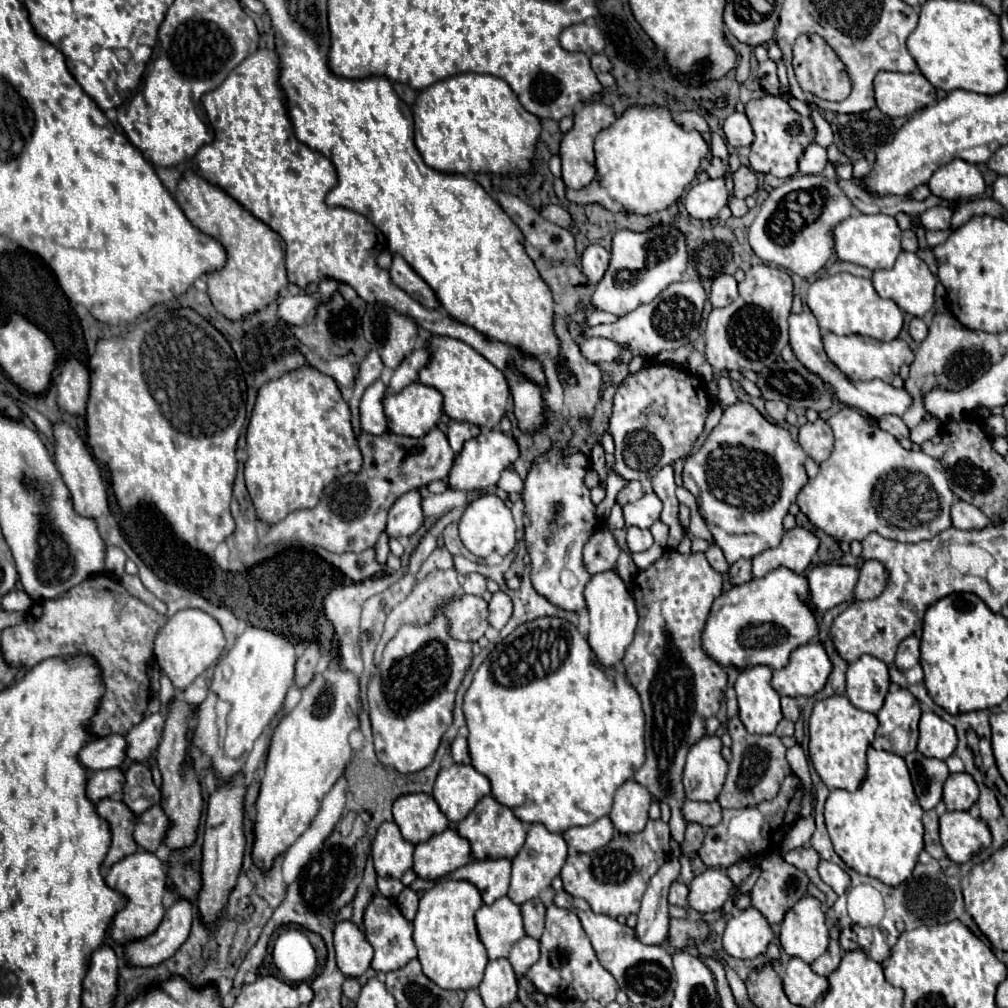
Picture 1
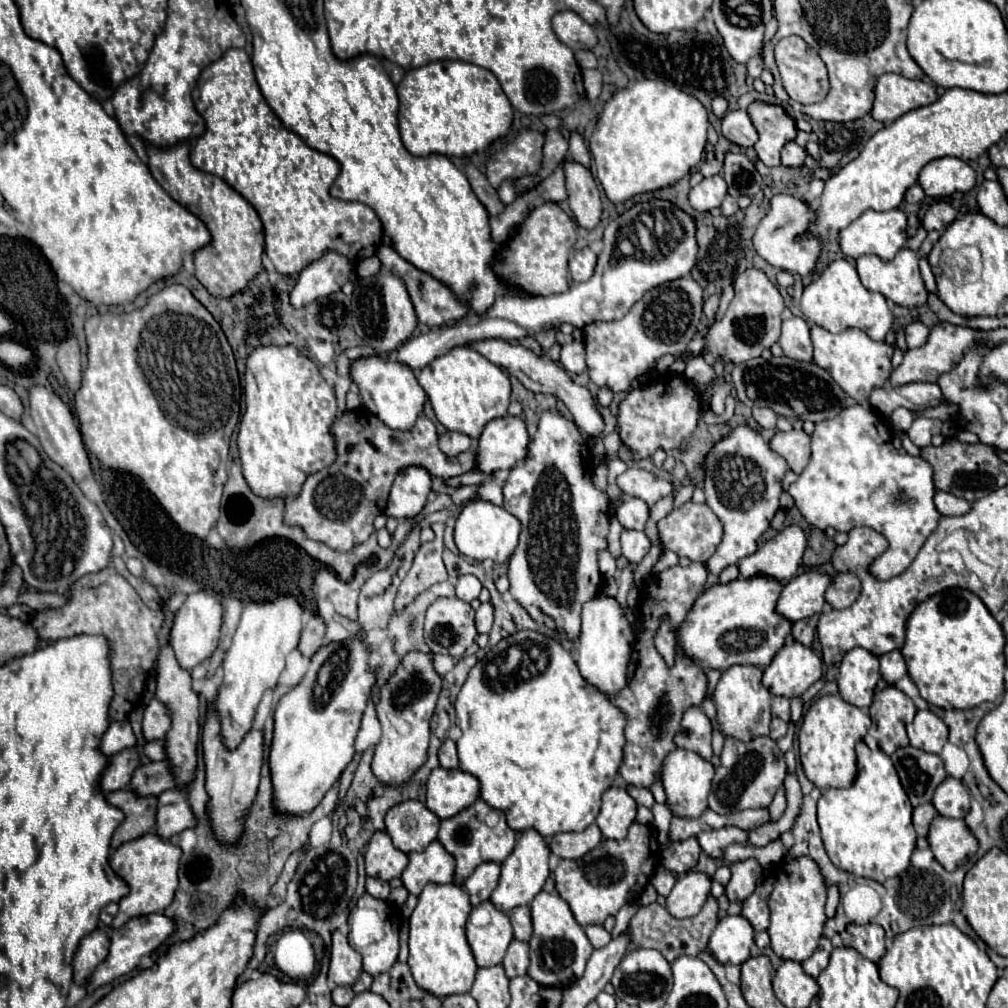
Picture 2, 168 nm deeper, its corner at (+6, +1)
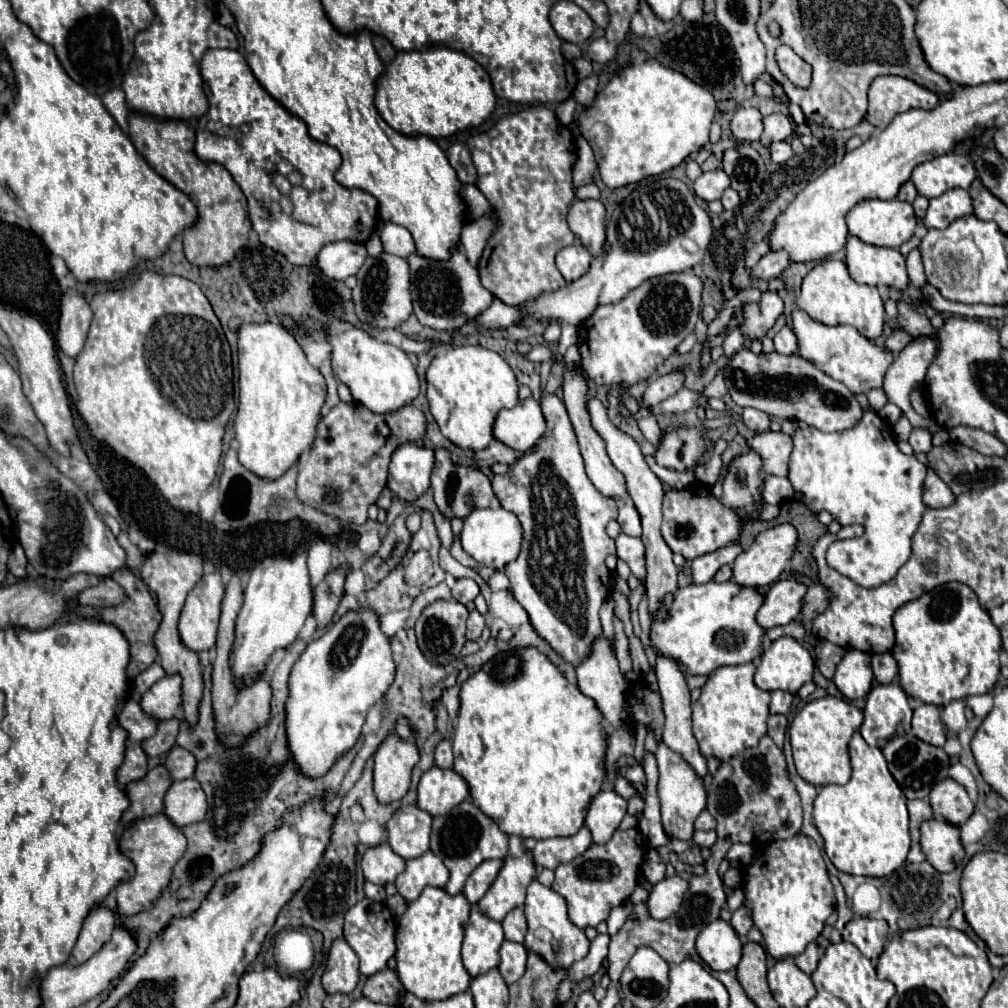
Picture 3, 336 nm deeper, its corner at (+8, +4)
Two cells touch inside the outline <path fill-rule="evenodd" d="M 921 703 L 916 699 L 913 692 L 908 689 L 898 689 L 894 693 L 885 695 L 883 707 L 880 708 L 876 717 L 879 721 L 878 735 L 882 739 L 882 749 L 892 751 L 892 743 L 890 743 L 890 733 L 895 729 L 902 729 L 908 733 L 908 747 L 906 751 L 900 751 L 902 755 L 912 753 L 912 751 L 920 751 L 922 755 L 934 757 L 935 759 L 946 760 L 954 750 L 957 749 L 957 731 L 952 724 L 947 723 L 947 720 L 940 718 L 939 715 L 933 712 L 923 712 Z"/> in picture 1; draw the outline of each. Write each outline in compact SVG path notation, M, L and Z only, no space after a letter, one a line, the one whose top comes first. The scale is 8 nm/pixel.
M898 689L894 693L885 695L883 707L880 708L876 717L879 721L878 735L882 739L882 749L892 751L890 743L890 733L895 729L902 729L908 733L908 747L906 751L900 751L902 755L917 751L917 741L919 739L919 721L921 713L921 703L916 699L913 692L908 689Z
M922 712L917 750L927 757L946 760L957 749L957 731L933 712Z

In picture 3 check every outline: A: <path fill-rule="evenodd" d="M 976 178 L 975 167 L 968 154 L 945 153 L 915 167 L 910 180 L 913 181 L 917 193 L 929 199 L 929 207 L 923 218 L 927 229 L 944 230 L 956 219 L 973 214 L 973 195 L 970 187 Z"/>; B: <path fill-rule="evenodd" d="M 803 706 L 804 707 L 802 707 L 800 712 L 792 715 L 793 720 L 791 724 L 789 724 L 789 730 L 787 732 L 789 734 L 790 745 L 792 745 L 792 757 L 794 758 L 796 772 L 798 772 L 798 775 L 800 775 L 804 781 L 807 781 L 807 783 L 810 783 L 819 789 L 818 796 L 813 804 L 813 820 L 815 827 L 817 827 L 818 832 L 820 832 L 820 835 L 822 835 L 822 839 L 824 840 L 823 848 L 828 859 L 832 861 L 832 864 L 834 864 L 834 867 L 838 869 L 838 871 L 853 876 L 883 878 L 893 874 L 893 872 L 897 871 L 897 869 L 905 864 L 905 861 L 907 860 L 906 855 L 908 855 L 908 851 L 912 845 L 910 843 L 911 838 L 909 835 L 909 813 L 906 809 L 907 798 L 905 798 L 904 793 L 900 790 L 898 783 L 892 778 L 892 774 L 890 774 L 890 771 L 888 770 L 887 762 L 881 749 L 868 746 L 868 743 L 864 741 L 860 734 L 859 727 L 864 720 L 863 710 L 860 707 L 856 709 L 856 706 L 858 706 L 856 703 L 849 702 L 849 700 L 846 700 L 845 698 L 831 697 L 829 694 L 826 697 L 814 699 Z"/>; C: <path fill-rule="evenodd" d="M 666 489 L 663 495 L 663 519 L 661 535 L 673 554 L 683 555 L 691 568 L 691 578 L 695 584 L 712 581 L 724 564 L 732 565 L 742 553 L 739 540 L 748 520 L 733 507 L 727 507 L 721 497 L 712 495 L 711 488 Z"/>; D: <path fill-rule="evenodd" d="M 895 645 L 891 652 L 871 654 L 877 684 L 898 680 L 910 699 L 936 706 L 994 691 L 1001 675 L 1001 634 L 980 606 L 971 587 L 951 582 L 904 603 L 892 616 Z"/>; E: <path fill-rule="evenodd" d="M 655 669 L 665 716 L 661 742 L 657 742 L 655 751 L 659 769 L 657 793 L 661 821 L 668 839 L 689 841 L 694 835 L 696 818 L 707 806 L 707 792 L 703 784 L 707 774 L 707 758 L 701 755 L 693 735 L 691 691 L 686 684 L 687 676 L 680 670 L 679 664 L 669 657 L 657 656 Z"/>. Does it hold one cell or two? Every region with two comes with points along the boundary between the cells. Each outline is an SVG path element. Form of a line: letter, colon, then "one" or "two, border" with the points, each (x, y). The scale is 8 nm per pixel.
A: two, border (970, 191), (958, 187), (949, 188), (929, 199)
B: two, border (858, 731), (851, 735), (847, 743), (849, 779), (844, 783), (830, 783), (818, 788)
C: two, border (738, 542), (696, 556), (689, 562)
D: two, border (891, 651), (897, 663), (897, 679)
E: two, border (661, 742), (673, 750), (702, 778)

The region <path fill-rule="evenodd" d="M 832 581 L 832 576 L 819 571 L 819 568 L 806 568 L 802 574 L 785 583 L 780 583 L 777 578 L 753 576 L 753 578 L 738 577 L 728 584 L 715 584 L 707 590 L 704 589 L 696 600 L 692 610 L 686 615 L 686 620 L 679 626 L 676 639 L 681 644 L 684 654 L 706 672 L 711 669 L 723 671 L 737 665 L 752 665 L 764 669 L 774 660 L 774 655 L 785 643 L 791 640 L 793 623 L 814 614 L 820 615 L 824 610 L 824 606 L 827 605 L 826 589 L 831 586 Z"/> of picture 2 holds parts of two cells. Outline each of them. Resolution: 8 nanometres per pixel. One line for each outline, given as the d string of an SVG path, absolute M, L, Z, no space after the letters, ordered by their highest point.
M804 569L799 576L783 583L775 610L792 623L820 615L827 605L825 593L833 581L830 574L817 569Z
M766 576L738 577L728 584L719 583L704 589L676 635L684 654L706 672L737 665L764 669L792 637L793 623L775 610L781 589L783 583Z

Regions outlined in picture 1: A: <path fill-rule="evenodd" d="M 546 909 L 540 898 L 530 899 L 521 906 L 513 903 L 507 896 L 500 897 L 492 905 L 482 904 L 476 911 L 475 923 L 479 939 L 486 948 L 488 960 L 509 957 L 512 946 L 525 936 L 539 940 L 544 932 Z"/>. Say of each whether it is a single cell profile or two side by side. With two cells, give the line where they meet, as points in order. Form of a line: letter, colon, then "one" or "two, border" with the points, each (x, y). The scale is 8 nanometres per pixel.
A: two, border (520, 906), (522, 926), (526, 935)

